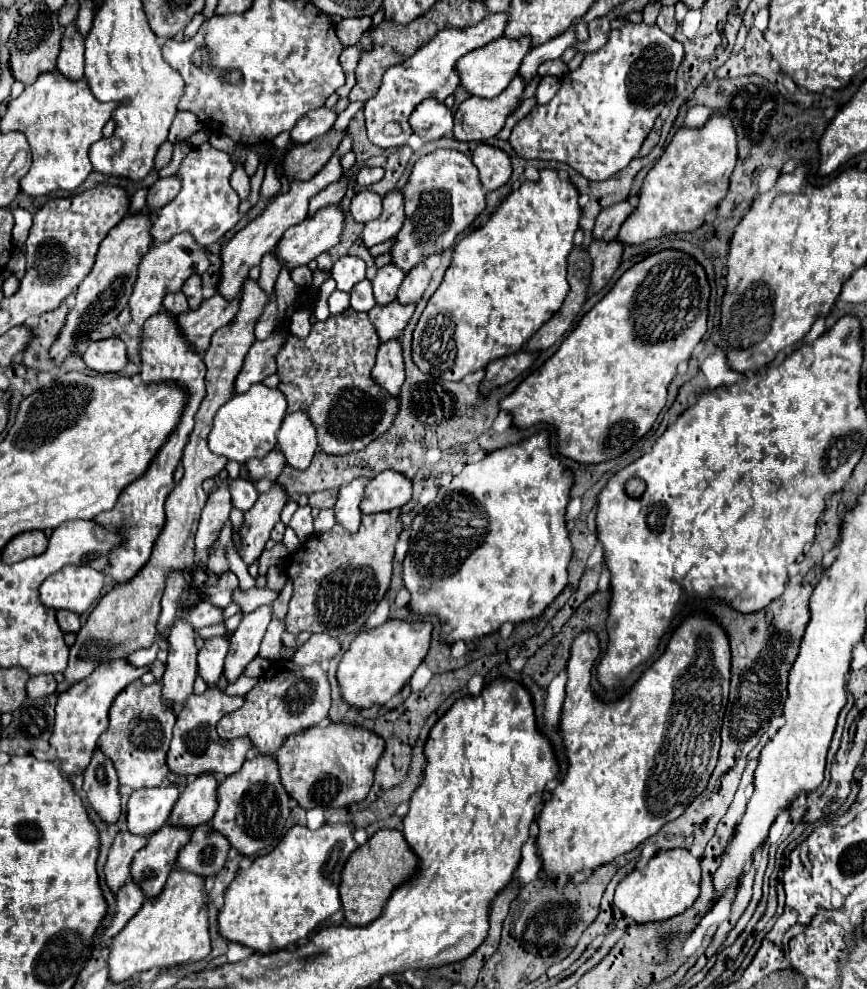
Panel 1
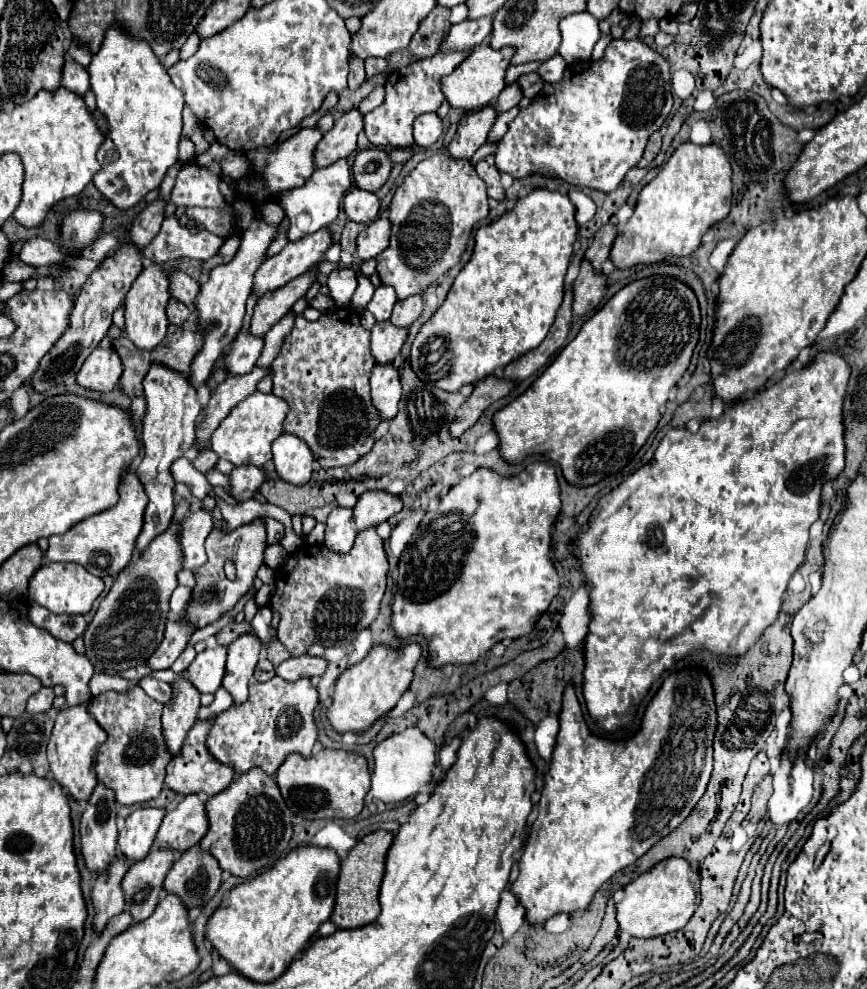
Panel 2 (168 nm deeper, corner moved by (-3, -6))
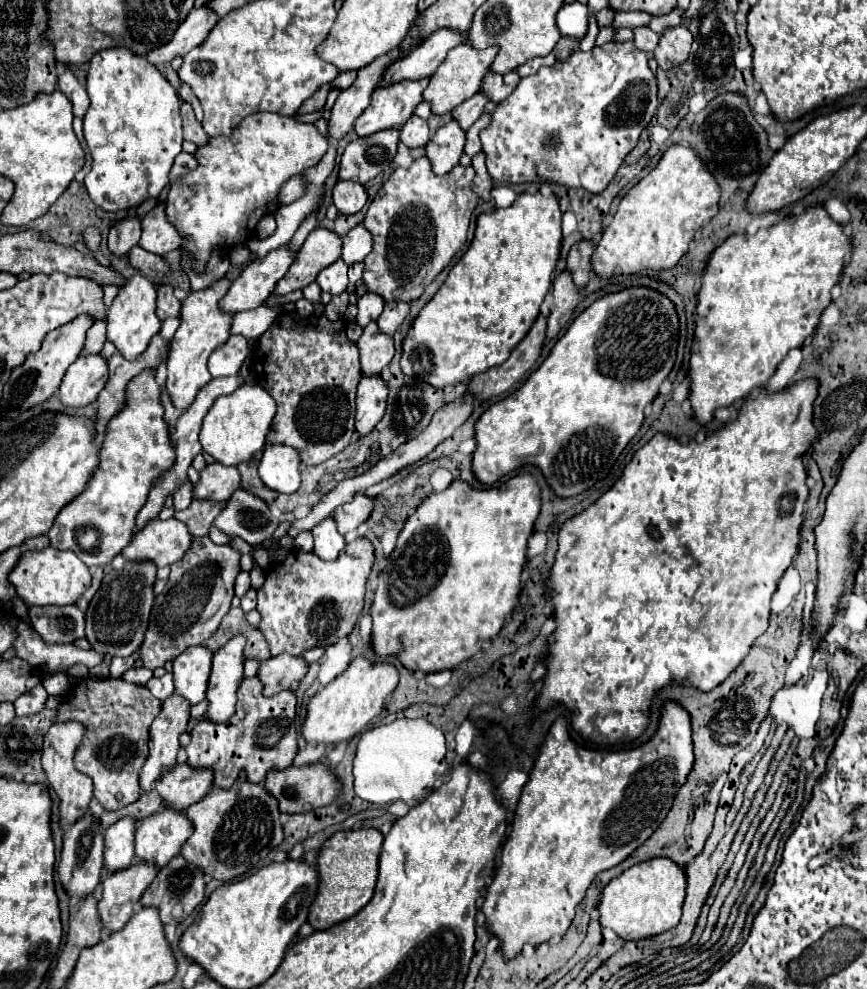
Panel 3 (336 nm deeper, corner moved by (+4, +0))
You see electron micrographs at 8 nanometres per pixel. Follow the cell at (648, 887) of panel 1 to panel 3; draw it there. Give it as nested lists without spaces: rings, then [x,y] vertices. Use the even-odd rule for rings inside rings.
[[[651,859],[625,869],[619,877],[611,879],[599,897],[599,923],[613,929],[625,941],[639,941],[655,937],[673,929],[681,919],[685,901],[687,879],[683,869],[669,859]]]

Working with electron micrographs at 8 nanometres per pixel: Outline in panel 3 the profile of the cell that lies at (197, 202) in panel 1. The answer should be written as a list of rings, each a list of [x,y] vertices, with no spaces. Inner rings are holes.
[[[145,215],[141,219],[141,229],[139,245],[155,255],[165,255],[183,245],[183,237],[167,223],[165,215]]]

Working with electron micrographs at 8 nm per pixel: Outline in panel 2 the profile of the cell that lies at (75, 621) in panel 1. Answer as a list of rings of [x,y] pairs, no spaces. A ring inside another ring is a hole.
[[[36,603],[30,605],[30,617],[40,627],[48,629],[56,639],[66,643],[72,643],[76,637],[80,637],[88,625],[82,615],[52,615],[52,613],[46,613],[44,607]]]

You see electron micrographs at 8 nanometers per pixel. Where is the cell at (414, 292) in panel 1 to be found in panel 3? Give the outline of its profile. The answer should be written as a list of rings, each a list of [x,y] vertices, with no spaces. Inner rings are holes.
[[[401,301],[385,303],[385,309],[377,319],[379,331],[387,333],[387,335],[393,335],[397,331],[397,327],[403,323],[403,319],[407,317],[407,313],[409,313],[409,305],[407,303],[401,303]]]

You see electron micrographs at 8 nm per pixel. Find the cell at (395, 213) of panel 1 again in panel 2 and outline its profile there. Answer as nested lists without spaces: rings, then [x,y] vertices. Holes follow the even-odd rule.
[[[380,215],[358,235],[356,243],[358,243],[360,259],[368,261],[380,255],[388,247],[388,241],[390,241],[390,221],[388,215]]]

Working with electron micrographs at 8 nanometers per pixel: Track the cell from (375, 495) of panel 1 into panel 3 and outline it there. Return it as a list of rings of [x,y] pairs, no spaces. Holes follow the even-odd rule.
[[[359,493],[357,497],[353,497],[351,503],[337,507],[333,513],[333,519],[337,523],[339,533],[345,535],[349,531],[355,531],[371,515],[371,511],[373,511],[373,499]]]

